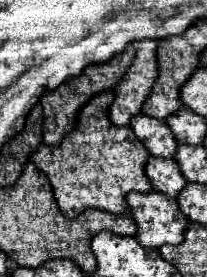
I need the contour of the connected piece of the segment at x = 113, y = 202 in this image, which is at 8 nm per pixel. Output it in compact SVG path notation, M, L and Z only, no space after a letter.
M113 90L97 94L79 112L75 130L67 134L61 146L51 148L41 144L39 150L31 156L31 162L39 166L39 170L43 170L51 180L55 200L59 202L59 208L67 218L77 218L89 208L125 216L129 214L129 192L153 192L153 186L145 174L145 164L151 154L129 126L117 128L115 124L111 124L109 106L113 104L113 100Z

